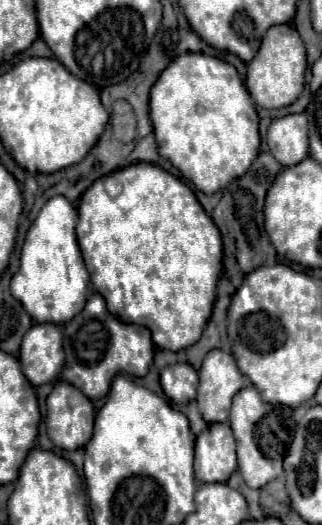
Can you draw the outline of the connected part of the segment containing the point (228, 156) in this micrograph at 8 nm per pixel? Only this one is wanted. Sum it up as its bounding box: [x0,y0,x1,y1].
[149,52,261,194]

